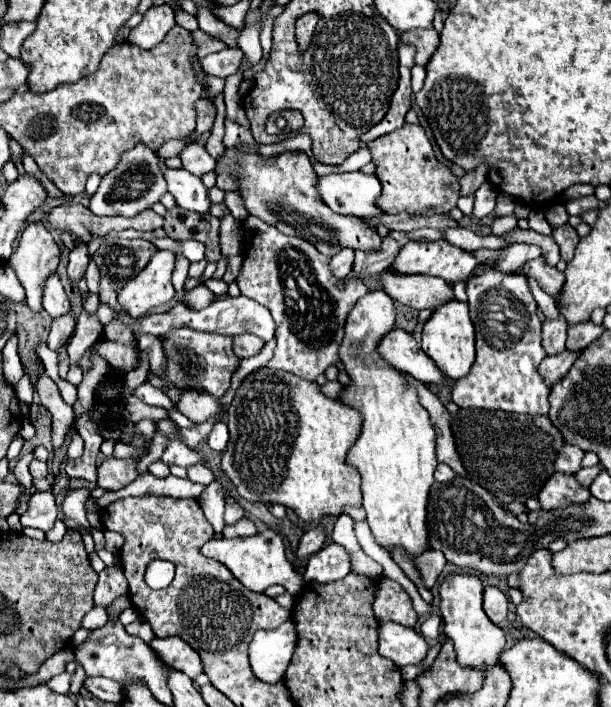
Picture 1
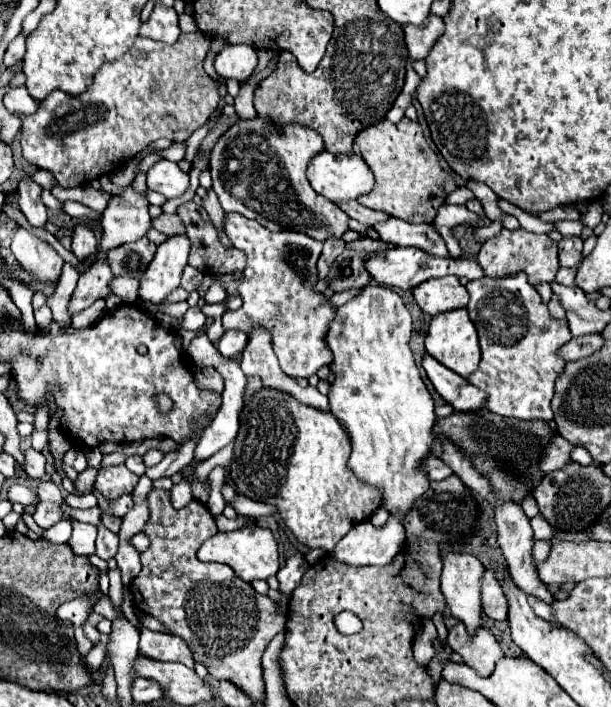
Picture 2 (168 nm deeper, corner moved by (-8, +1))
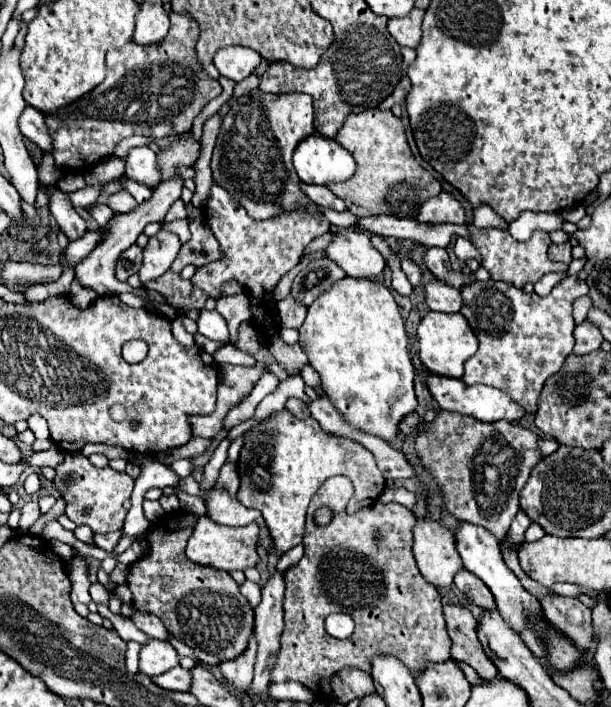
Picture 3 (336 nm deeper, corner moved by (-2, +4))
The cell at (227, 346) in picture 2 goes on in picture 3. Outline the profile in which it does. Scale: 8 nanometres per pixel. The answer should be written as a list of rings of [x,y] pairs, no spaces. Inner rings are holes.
[[[201,310],[201,316],[197,320],[197,330],[207,336],[209,340],[227,344],[229,342],[229,328],[225,318],[219,312],[211,312],[211,310]]]

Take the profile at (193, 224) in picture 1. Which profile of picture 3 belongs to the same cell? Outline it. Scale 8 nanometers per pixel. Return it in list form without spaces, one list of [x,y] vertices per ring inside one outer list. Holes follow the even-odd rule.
[[[203,218],[189,220],[189,228],[191,228],[193,236],[191,236],[189,242],[185,242],[181,246],[181,252],[171,266],[173,272],[181,272],[187,264],[205,266],[209,262],[215,262],[215,260],[223,258],[221,244],[217,242],[217,238],[213,236],[211,228],[207,226],[207,222]]]

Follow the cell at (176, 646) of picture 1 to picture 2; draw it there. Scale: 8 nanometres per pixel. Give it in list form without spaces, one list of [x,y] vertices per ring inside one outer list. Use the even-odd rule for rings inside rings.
[[[135,611],[135,615],[139,619],[139,633],[141,633],[139,653],[141,655],[147,655],[155,661],[177,661],[177,663],[183,663],[187,667],[195,665],[193,655],[191,655],[187,643],[183,643],[183,639],[179,639],[175,635],[149,631],[147,627],[141,625],[141,613]]]

